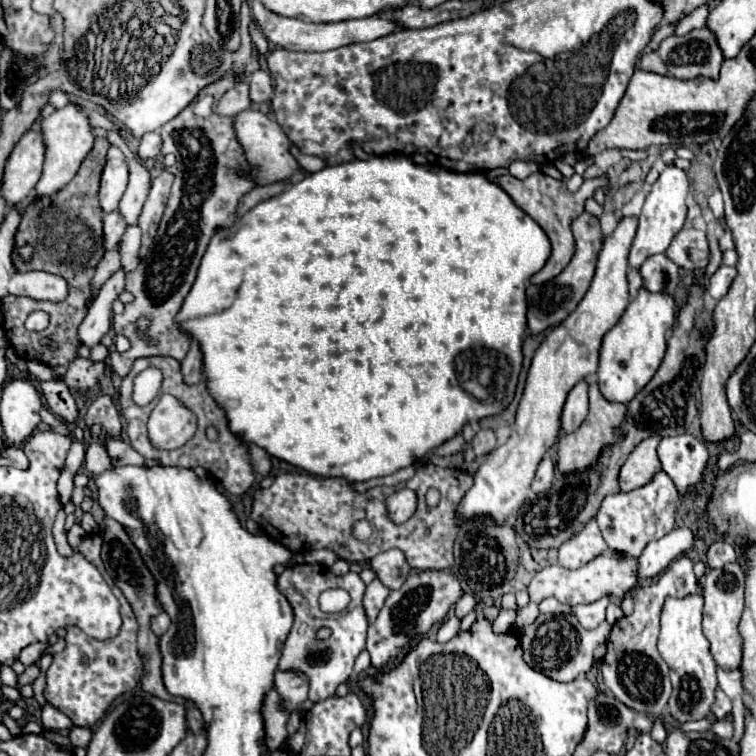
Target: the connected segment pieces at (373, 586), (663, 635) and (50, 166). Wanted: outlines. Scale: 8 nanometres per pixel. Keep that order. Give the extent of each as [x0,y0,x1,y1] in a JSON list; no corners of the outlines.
[[364,577,390,623],[658,595,718,723],[34,105,94,197]]

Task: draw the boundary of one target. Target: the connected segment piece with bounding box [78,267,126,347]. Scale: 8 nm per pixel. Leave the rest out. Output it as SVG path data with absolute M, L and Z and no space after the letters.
M120 267L102 287L98 293L98 299L92 303L88 309L86 319L78 327L78 341L80 345L94 347L102 335L108 333L110 329L110 319L112 319L112 301L118 297L120 291L124 291L124 269Z

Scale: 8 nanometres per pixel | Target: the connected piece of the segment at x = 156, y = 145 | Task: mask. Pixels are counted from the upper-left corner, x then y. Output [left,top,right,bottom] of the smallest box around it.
[138,133,162,161]

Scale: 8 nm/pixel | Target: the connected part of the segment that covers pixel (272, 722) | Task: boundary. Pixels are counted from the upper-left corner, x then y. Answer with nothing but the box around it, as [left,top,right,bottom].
[262,689,288,751]

